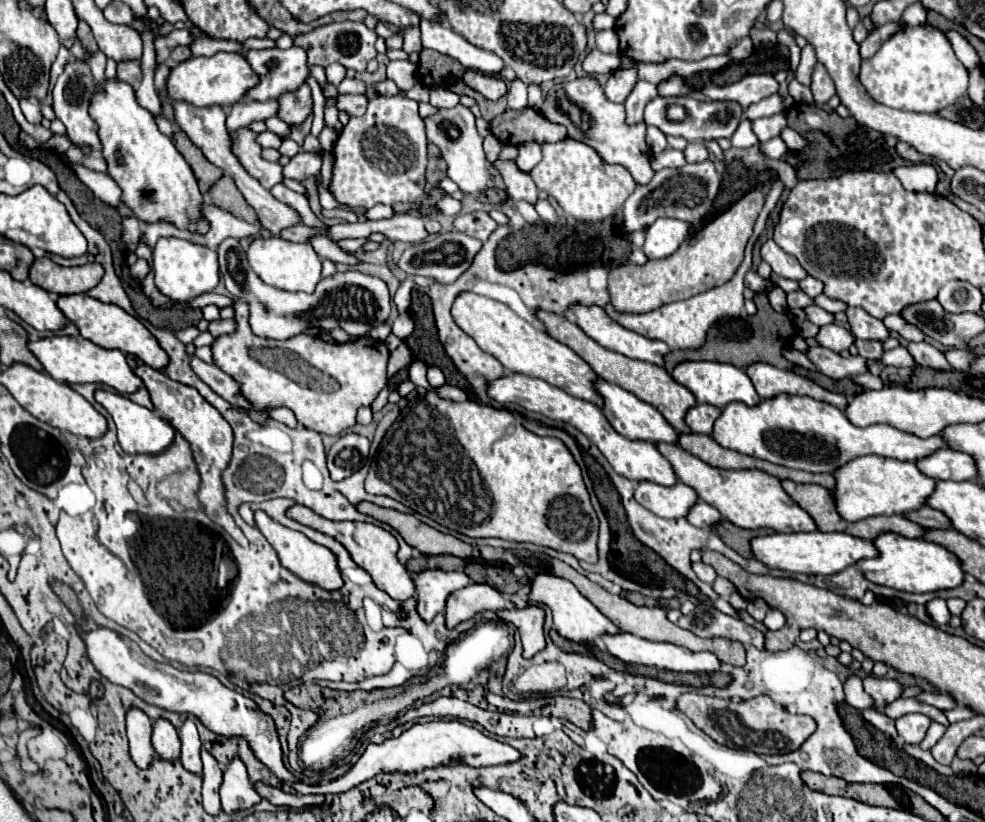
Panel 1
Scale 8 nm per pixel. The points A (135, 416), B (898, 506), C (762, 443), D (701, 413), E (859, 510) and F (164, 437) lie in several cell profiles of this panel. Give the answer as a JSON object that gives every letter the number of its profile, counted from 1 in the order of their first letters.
{"A":1,"B":2,"C":3,"D":4,"E":2,"F":1}

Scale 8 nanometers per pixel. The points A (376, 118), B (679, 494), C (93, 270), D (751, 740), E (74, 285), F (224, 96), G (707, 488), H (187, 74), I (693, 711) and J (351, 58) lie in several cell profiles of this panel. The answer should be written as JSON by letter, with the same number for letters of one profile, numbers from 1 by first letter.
{"A":1,"B":2,"C":3,"D":4,"E":3,"F":5,"G":6,"H":5,"I":4,"J":7}

